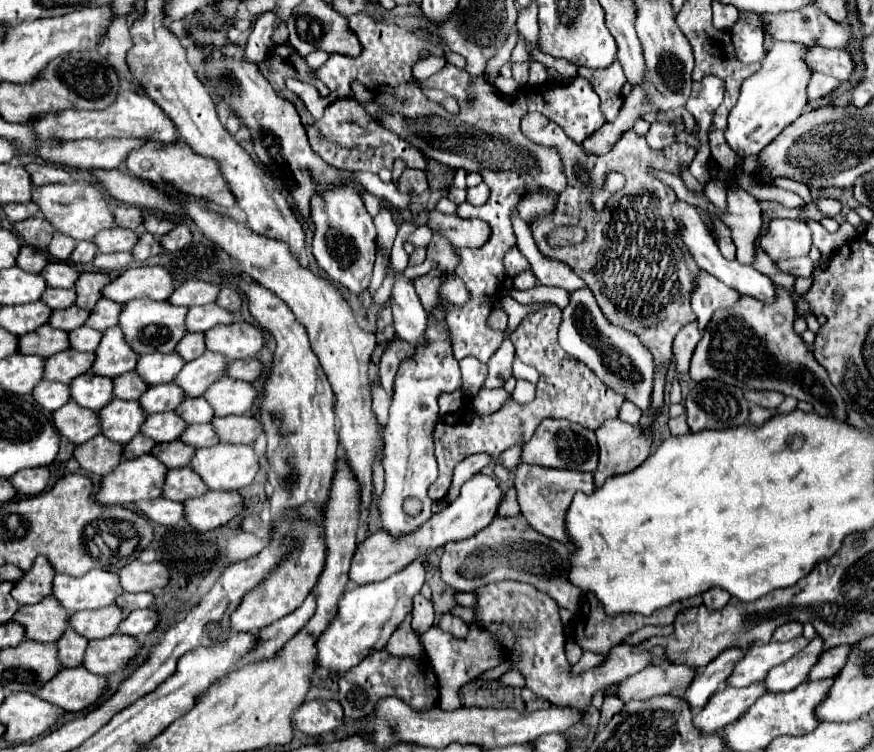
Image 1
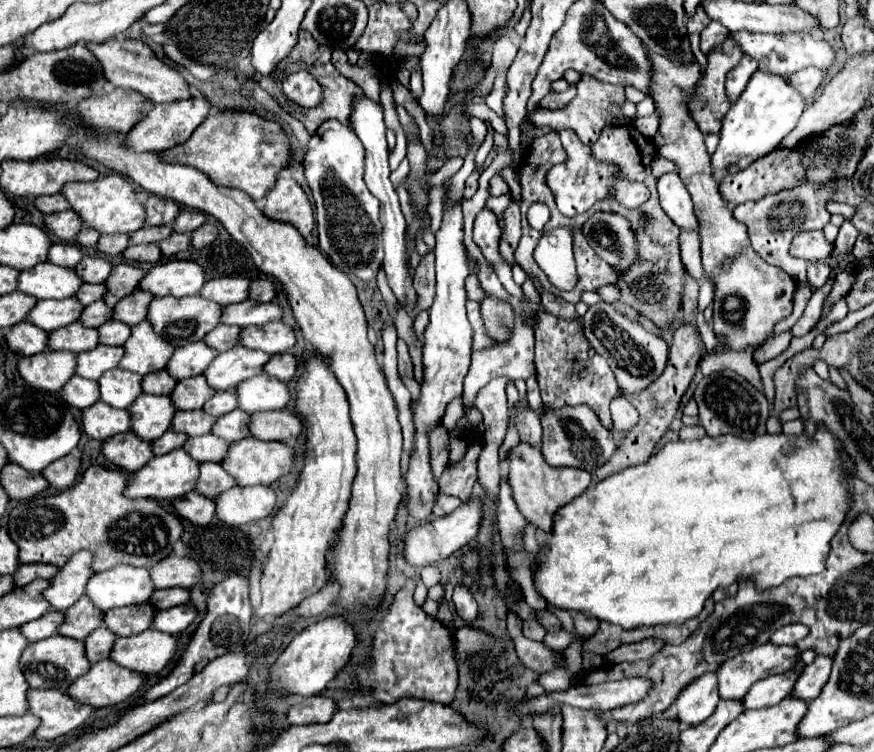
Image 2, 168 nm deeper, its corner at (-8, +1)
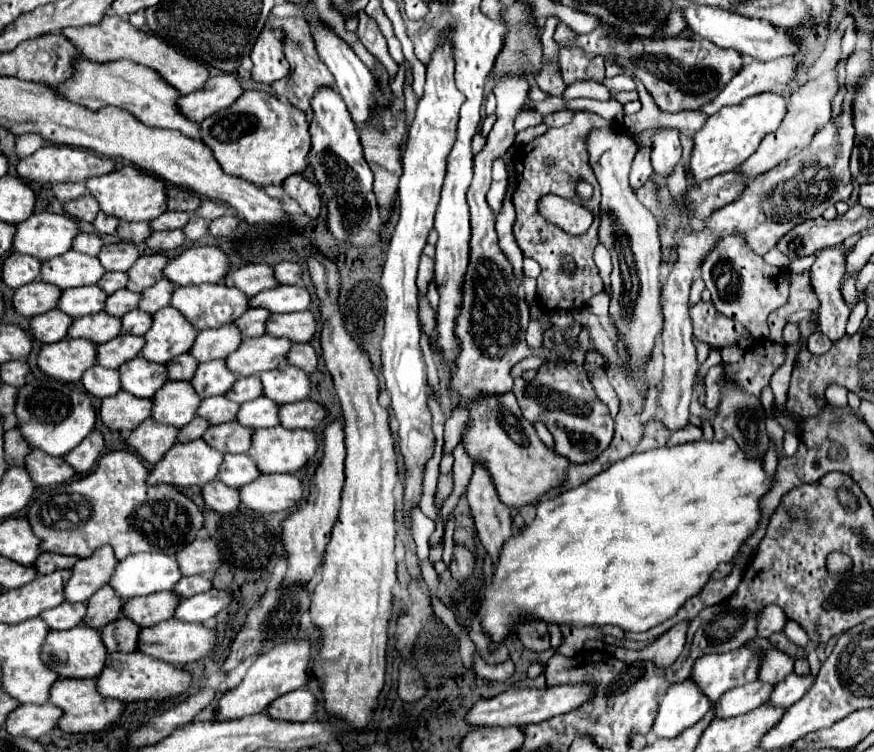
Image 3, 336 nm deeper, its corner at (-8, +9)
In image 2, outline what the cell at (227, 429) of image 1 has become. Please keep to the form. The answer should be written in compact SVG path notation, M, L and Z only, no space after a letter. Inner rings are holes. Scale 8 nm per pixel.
M264 411L250 415L248 429L256 439L286 441L290 437L296 439L302 433L302 423L290 411Z

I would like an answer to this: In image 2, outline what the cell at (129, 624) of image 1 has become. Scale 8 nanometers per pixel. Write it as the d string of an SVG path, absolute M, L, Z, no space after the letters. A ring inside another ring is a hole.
M184 603L184 605L176 605L172 609L156 611L152 617L152 627L162 633L178 635L194 621L194 617L196 617L196 609L190 603Z

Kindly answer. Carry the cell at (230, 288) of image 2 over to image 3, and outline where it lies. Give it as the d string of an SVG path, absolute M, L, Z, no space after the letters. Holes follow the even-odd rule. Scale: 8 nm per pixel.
M250 263L228 273L226 285L242 289L244 293L248 293L248 297L254 297L264 289L280 287L280 283L276 283L276 279L272 277L272 267L264 263Z

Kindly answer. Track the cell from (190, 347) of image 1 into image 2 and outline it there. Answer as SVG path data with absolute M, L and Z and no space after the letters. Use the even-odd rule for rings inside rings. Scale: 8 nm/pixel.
M218 325L208 337L204 337L204 343L210 345L212 349L216 349L218 353L228 351L230 347L236 345L236 341L238 341L238 331L240 331L240 327Z

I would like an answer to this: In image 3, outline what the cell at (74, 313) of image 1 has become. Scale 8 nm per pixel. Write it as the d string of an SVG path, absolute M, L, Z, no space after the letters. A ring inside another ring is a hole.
M120 289L116 293L112 293L108 299L106 299L106 307L104 311L114 315L114 317L122 317L124 313L128 311L134 311L140 303L140 293L132 293L128 289Z

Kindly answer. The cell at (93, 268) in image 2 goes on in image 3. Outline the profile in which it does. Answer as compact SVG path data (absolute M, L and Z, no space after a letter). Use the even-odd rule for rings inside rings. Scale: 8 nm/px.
M128 241L106 245L98 253L98 259L106 271L128 271L136 263L138 257L140 257L140 251L136 243L128 243Z

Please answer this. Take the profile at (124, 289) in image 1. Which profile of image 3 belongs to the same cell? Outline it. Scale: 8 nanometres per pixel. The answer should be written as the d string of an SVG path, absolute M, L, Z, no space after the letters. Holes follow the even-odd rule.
M190 247L178 257L170 259L164 275L176 285L220 283L230 269L228 255L220 247Z

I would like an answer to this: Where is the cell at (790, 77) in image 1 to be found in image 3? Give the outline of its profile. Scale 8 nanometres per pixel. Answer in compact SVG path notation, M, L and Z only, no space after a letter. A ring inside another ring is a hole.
M760 93L754 97L746 97L738 105L728 105L718 113L710 115L700 131L694 133L694 149L692 159L688 161L690 177L700 183L712 179L720 173L728 173L738 169L760 145L760 141L778 129L780 121L786 115L786 99L778 93Z

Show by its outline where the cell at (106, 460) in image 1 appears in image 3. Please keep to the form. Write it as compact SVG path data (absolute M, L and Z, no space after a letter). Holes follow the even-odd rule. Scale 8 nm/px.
M146 419L128 435L126 441L134 451L140 453L144 461L154 465L172 445L176 445L176 433L180 433L180 429L174 425L162 425L154 419Z

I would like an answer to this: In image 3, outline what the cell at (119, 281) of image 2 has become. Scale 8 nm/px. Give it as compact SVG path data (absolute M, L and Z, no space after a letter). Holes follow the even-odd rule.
M164 253L142 255L140 261L136 261L136 265L132 265L132 269L128 271L130 281L126 287L130 291L136 291L136 293L152 287L154 283L158 283L164 277L166 263L168 263L168 257Z

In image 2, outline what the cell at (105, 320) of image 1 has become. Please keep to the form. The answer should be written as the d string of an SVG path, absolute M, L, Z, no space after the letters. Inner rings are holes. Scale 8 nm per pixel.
M142 291L130 293L128 297L120 299L120 303L114 307L112 319L124 321L126 325L138 325L140 321L146 319L146 311L148 311L148 305L152 299L154 299L152 295L142 293Z

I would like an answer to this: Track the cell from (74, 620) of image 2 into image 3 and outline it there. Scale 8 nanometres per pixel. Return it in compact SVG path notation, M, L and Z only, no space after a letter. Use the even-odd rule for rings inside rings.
M104 585L100 591L96 591L88 599L88 613L84 617L84 623L94 629L102 629L108 623L112 623L124 615L124 613L120 613L122 607L124 607L124 599L116 597L116 593L112 593L110 585Z

